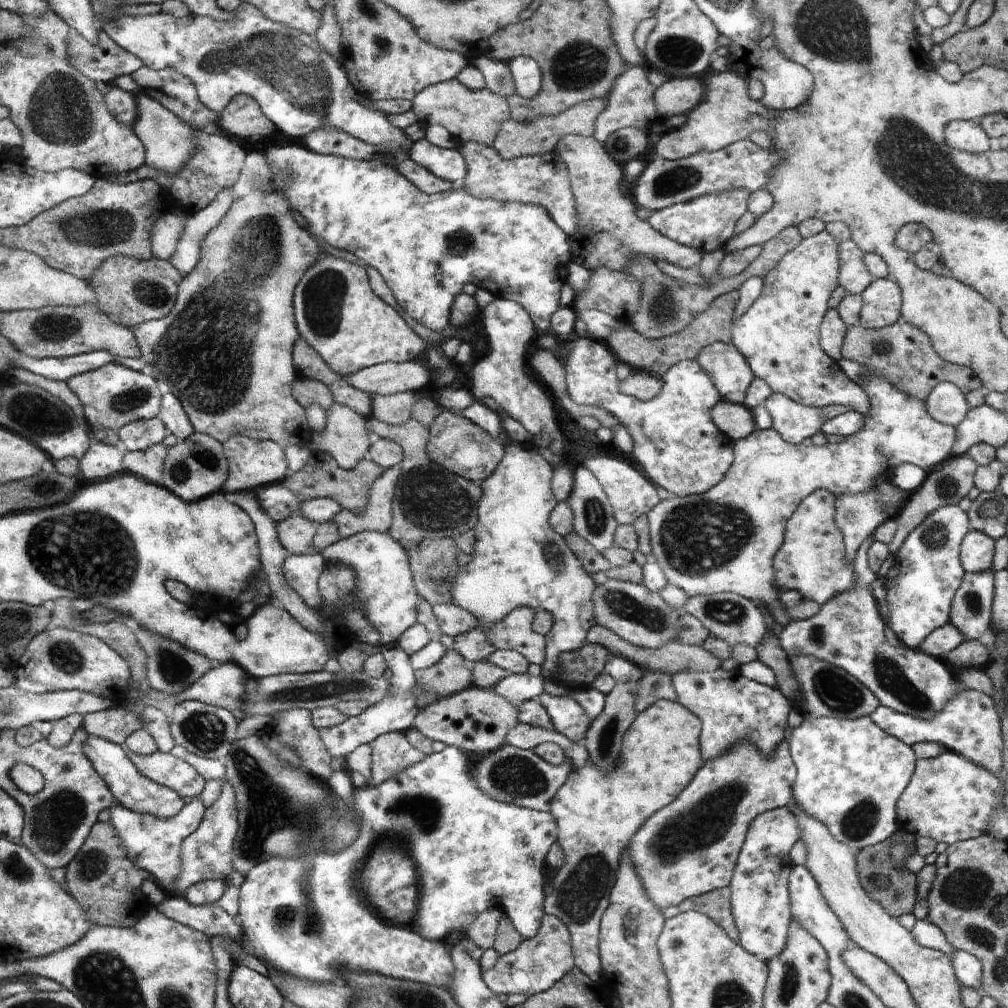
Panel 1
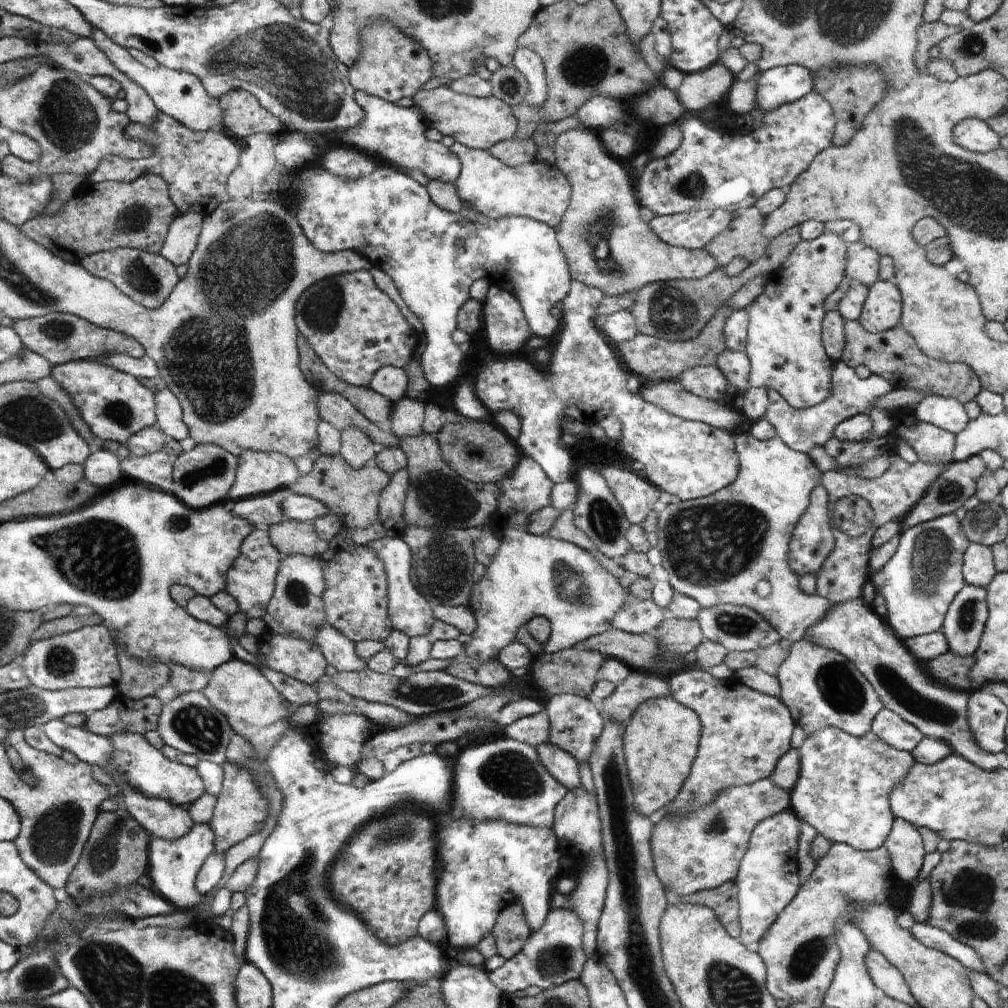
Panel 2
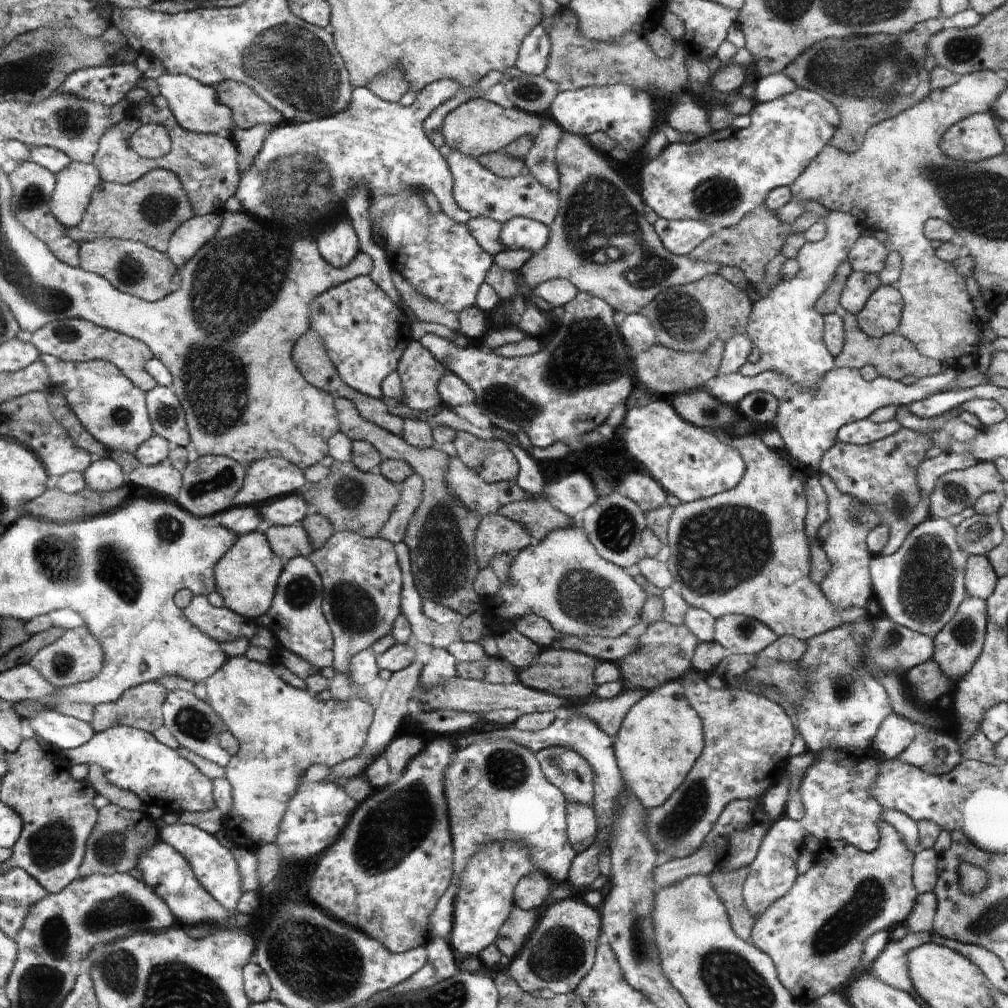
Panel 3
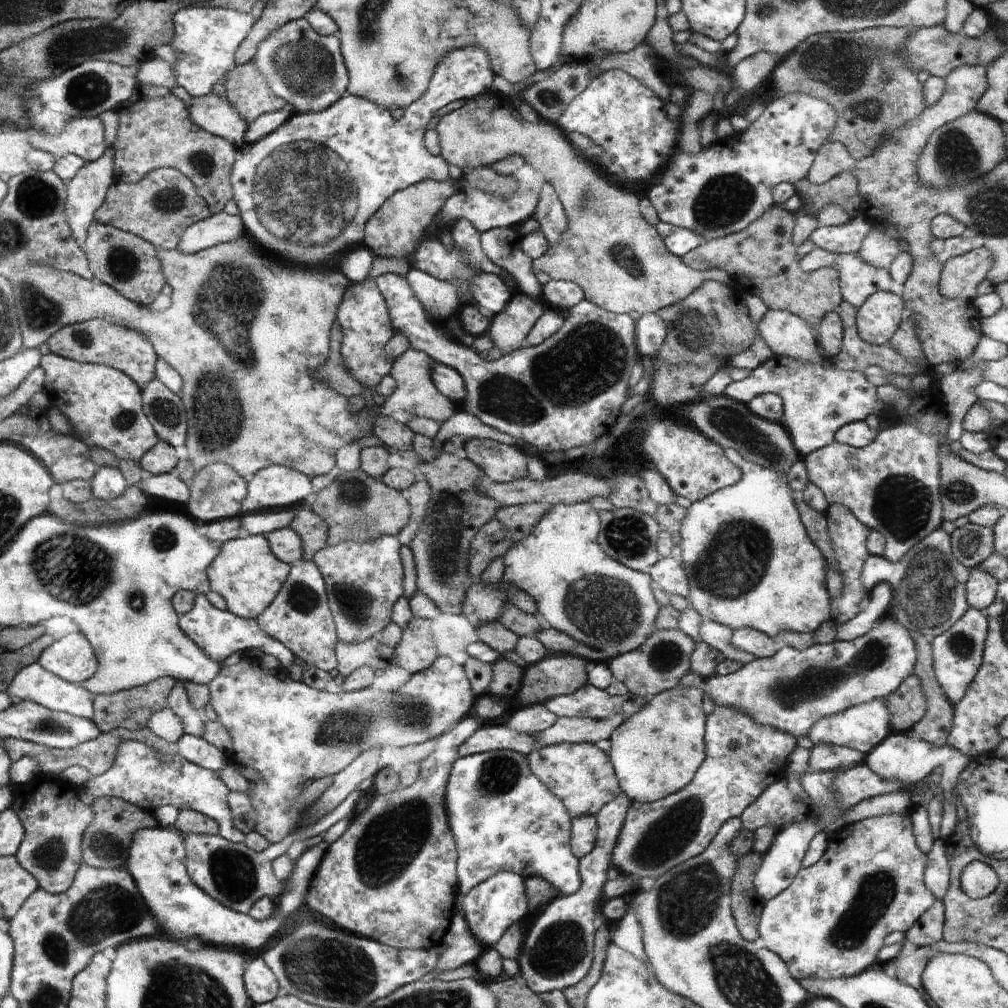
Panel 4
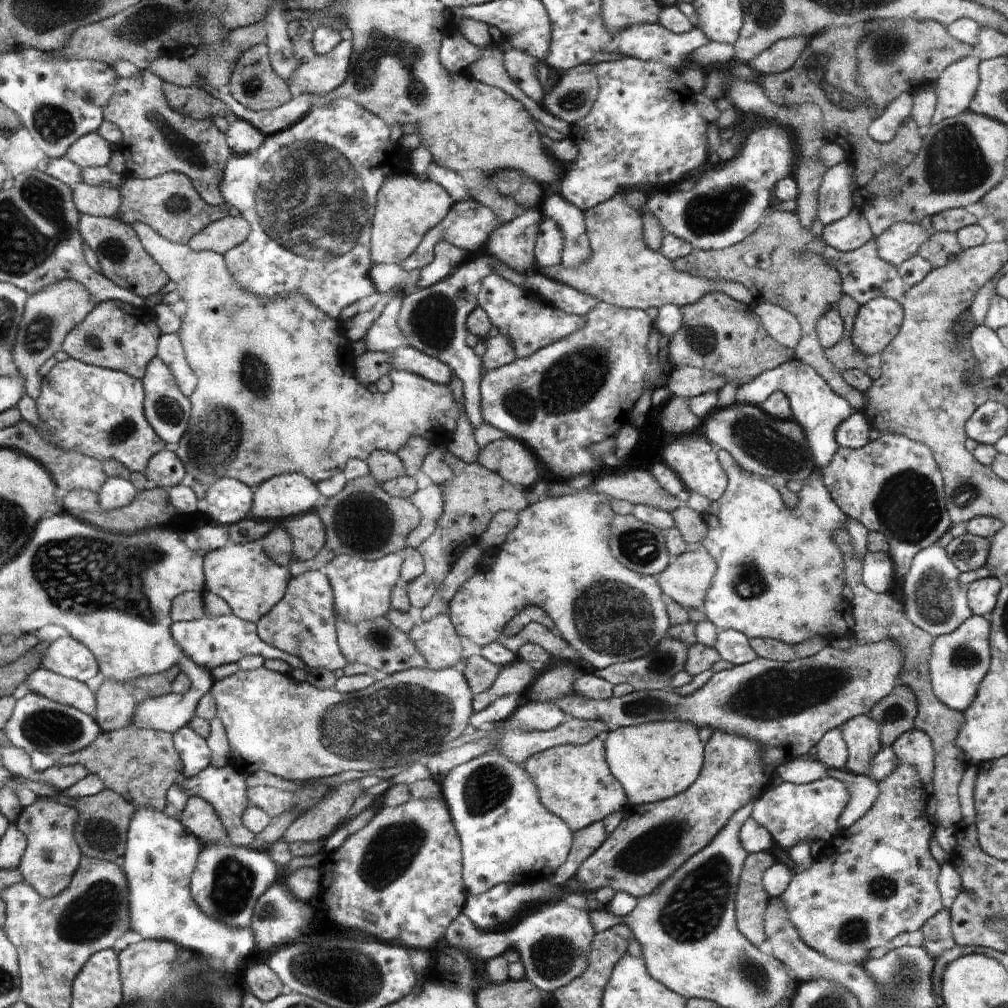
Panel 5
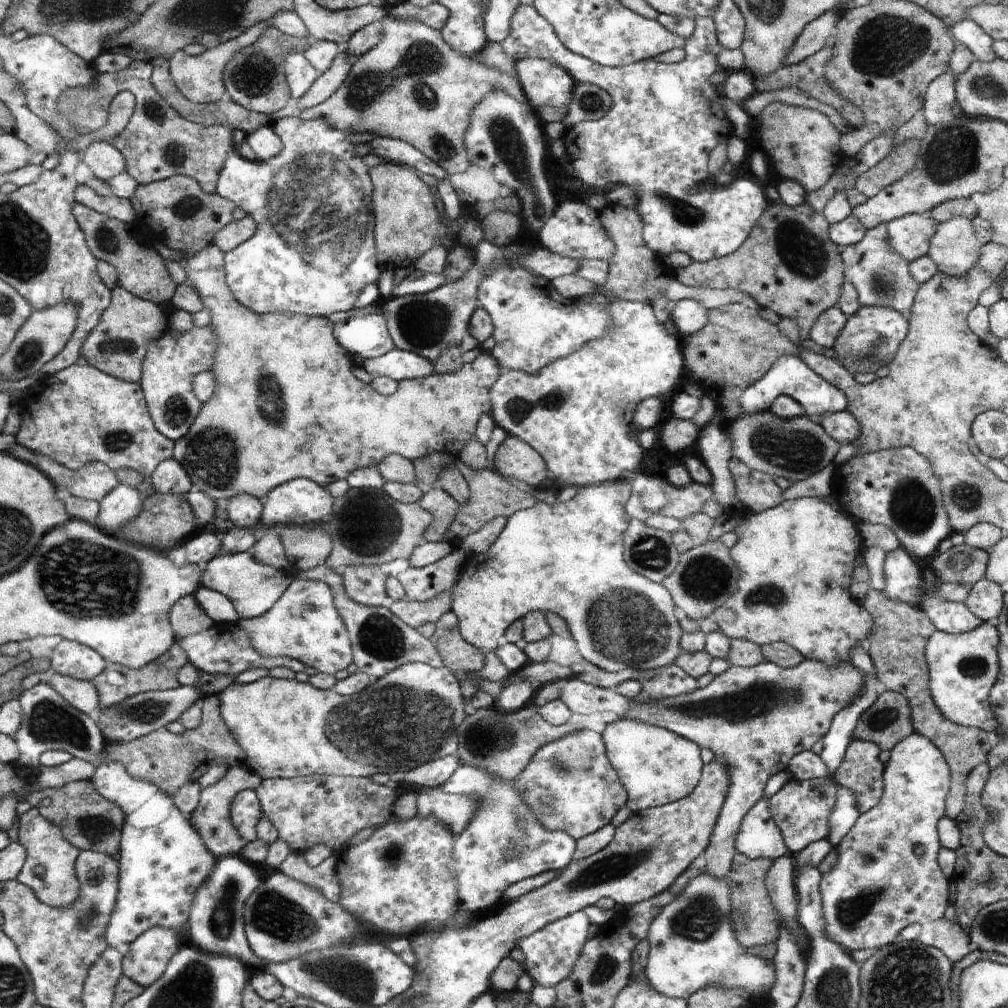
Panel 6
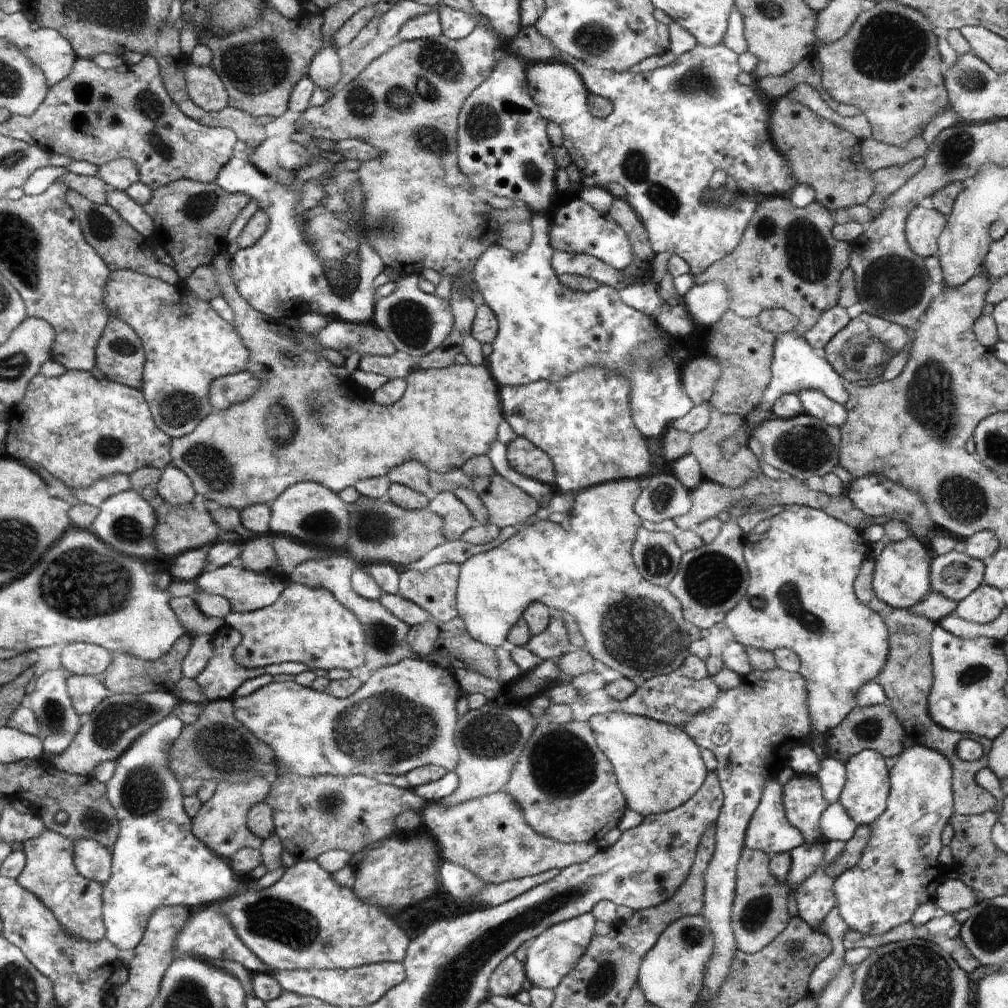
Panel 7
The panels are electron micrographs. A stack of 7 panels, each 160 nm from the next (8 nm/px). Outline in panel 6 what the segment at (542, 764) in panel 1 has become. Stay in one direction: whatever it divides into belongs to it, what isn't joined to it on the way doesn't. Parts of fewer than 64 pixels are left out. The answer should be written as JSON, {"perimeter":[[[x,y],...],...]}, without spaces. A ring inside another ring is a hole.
{"perimeter":[[[460,764],[438,788],[446,794],[476,793],[483,798],[475,819],[455,840],[452,874],[458,886],[462,913],[478,915],[503,899],[503,894],[515,882],[549,870],[562,870],[571,864],[578,842],[564,831],[548,831],[544,828],[519,794],[515,779],[509,781]]]}

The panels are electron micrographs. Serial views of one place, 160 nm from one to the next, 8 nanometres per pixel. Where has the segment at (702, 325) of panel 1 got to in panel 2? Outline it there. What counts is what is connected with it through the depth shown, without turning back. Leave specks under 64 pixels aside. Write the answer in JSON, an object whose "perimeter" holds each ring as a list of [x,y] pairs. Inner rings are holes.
{"perimeter":[[[756,276],[752,280],[748,280],[743,289],[736,293],[731,301],[724,302],[720,306],[715,317],[704,326],[701,334],[692,340],[684,341],[668,341],[649,335],[636,334],[632,340],[628,342],[617,343],[617,349],[620,350],[621,358],[628,364],[628,368],[632,370],[634,375],[637,375],[641,381],[668,381],[677,380],[678,376],[686,370],[686,368],[694,368],[694,366],[715,366],[718,354],[727,348],[726,336],[724,328],[726,320],[732,312],[745,308],[750,305],[764,290],[767,276]]]}

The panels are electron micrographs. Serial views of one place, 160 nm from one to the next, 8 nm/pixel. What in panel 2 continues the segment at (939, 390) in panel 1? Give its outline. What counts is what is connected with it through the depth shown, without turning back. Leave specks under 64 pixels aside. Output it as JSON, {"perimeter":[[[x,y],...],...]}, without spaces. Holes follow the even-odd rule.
{"perimeter":[[[928,395],[913,410],[920,420],[952,435],[962,432],[969,422],[965,405],[950,396]]]}

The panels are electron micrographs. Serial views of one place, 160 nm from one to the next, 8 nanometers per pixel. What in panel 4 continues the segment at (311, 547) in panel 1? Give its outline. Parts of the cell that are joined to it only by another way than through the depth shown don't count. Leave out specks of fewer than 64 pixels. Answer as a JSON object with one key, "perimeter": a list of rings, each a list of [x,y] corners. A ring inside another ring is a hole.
{"perimeter":[[[284,527],[265,535],[272,554],[282,562],[289,565],[297,565],[304,561],[303,542],[290,527]]]}

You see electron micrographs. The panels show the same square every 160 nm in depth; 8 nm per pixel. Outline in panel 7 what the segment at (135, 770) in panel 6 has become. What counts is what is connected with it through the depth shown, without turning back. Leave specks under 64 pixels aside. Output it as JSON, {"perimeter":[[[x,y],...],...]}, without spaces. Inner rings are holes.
{"perimeter":[[[220,699],[217,701],[202,703],[202,710],[200,711],[198,720],[196,720],[195,723],[184,725],[184,728],[182,729],[180,736],[176,739],[176,742],[174,742],[174,744],[172,745],[171,769],[174,771],[174,774],[177,776],[177,778],[180,781],[180,784],[183,786],[183,793],[185,794],[185,796],[196,795],[198,789],[202,786],[201,780],[204,779],[209,781],[214,781],[216,784],[218,784],[219,782],[246,783],[247,781],[250,781],[251,779],[256,777],[266,776],[270,778],[270,777],[276,777],[278,776],[278,774],[283,774],[282,772],[279,772],[281,768],[279,767],[279,764],[275,759],[275,754],[274,751],[272,750],[272,747],[269,747],[268,745],[265,744],[265,742],[262,742],[259,738],[256,738],[256,736],[248,732],[248,728],[246,728],[244,724],[239,722],[239,720],[234,716],[233,712],[234,712],[234,707],[233,707],[232,699]]]}

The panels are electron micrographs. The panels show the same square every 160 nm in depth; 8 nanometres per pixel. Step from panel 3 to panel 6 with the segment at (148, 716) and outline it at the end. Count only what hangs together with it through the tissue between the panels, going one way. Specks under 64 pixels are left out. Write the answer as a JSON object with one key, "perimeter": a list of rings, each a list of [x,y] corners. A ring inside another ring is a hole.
{"perimeter":[[[176,644],[162,653],[156,660],[145,664],[139,669],[130,668],[123,664],[116,664],[108,661],[107,669],[98,677],[94,678],[94,683],[97,685],[101,694],[102,708],[108,708],[124,702],[127,698],[146,692],[148,690],[165,690],[180,686],[177,674],[184,664],[189,662],[186,651]]]}

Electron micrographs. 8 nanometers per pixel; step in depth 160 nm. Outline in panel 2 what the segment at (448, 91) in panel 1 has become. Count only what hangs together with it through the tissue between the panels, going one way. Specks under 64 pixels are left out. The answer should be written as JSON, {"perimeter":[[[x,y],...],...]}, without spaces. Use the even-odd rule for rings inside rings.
{"perimeter":[[[444,85],[434,90],[420,90],[413,104],[423,111],[427,128],[434,128],[443,136],[450,136],[455,142],[474,149],[490,150],[498,142],[515,138],[517,132],[517,121],[511,107],[492,96],[467,96]]]}

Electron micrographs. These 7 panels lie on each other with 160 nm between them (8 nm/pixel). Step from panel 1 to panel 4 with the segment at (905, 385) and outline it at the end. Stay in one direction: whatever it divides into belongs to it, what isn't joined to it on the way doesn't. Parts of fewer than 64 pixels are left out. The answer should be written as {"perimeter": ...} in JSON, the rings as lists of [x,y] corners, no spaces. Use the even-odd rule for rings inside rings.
{"perimeter":[[[843,301],[840,304],[840,318],[843,321],[842,350],[831,358],[830,364],[847,371],[860,371],[861,373],[875,364],[884,368],[888,373],[897,375],[920,374],[922,367],[908,362],[899,355],[889,344],[873,345],[860,338],[854,319],[855,306]]]}

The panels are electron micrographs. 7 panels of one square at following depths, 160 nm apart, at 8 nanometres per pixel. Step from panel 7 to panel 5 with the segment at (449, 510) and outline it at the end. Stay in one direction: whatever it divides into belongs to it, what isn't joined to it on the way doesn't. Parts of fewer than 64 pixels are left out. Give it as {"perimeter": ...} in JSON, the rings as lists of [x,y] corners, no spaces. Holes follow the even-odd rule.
{"perimeter":[[[431,484],[427,488],[417,489],[410,496],[410,502],[419,507],[422,520],[418,528],[408,533],[406,541],[408,547],[418,548],[438,528],[440,517],[443,516],[444,509],[446,509],[446,499],[442,488],[439,485]]]}

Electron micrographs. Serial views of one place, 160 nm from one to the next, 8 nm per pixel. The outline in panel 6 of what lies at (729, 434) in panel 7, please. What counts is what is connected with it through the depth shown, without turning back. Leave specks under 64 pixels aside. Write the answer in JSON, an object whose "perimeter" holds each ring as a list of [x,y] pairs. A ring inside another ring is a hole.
{"perimeter":[[[738,461],[730,462],[728,468],[744,510],[759,513],[786,500],[783,490],[774,482],[774,476],[752,470],[747,463]]]}

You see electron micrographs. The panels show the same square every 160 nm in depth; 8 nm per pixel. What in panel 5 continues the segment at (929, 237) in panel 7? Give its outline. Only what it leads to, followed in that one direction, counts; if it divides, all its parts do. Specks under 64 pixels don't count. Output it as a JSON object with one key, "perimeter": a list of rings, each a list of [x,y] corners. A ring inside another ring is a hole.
{"perimeter":[[[897,222],[877,236],[875,241],[883,259],[899,266],[918,255],[930,235],[931,228],[923,223]]]}

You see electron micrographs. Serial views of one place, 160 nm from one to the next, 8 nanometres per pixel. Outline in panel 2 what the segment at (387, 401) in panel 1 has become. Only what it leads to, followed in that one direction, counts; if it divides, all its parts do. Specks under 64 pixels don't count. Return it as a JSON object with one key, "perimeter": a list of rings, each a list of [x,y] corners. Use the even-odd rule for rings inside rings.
{"perimeter":[[[405,395],[398,402],[391,404],[390,421],[392,433],[396,437],[419,436],[423,433],[424,408],[427,402],[409,398]]]}

